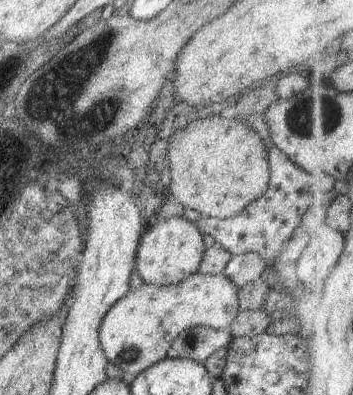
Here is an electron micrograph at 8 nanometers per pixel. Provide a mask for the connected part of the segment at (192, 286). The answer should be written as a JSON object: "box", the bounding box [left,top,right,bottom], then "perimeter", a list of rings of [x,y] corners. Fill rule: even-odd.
{"box":[99,272,239,379],"perimeter":[[[197,272],[176,285],[150,285],[143,283],[135,291],[128,291],[122,299],[114,303],[106,312],[99,327],[100,347],[106,359],[120,368],[131,379],[167,358],[172,342],[182,331],[189,327],[206,326],[212,329],[228,331],[231,323],[239,313],[238,289],[224,275],[204,275]]]}

